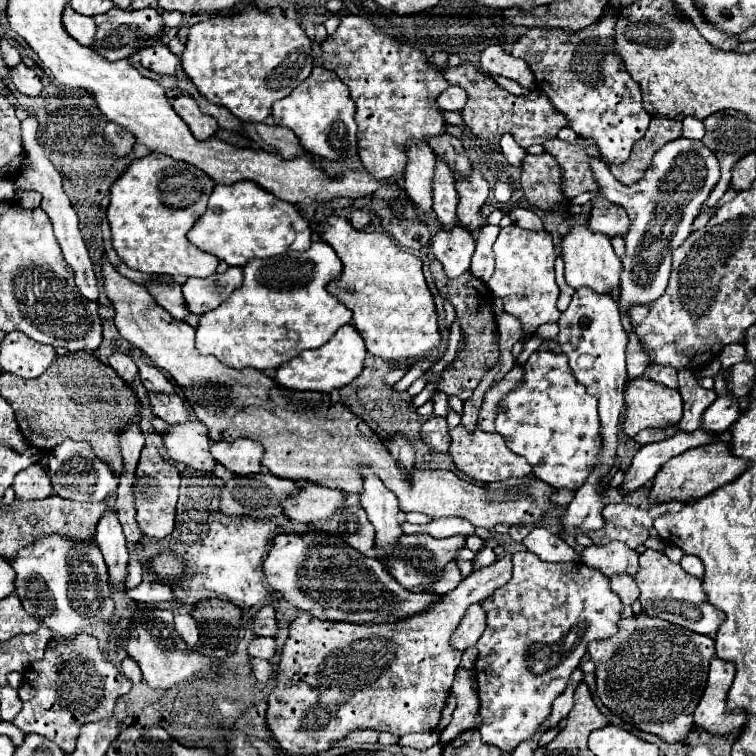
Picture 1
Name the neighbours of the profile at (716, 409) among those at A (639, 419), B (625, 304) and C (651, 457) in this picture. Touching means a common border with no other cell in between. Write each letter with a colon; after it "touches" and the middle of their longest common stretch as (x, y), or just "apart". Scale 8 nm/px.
A: apart
B: apart
C: touches (712, 434)

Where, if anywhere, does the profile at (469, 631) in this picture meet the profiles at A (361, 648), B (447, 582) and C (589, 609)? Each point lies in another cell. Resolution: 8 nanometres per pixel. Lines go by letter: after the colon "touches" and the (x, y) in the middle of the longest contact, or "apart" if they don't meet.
A: touches (457, 626)
B: apart
C: touches (485, 623)

